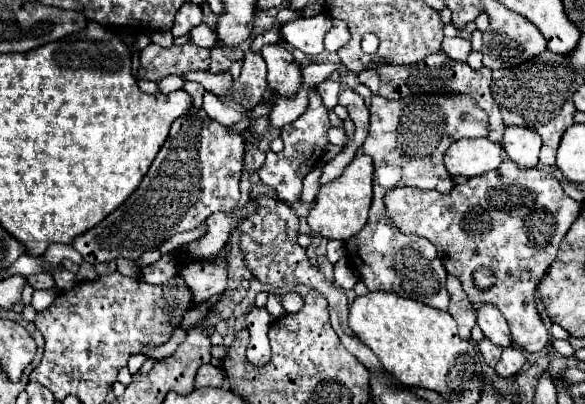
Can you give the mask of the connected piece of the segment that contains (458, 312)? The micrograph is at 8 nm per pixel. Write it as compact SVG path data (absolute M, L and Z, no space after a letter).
M451 286L449 294L451 294L449 314L455 318L455 322L459 326L459 336L463 340L469 340L471 338L471 328L477 324L471 302L467 300L467 296L463 294L463 290L459 286Z

